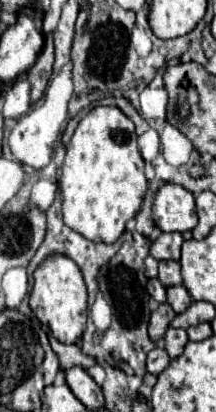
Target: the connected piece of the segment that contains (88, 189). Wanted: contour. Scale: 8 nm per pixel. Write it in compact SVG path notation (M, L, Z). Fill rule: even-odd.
M95 107L77 125L59 175L65 225L91 241L115 243L147 191L135 125L117 107Z

